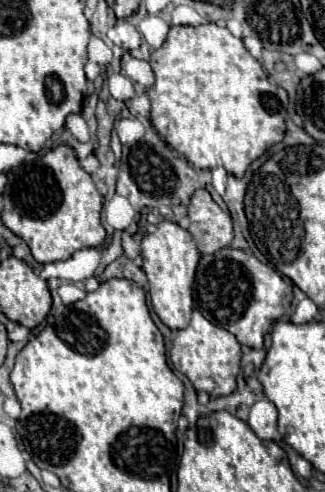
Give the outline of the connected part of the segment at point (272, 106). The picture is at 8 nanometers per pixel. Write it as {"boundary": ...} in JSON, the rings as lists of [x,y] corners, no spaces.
{"boundary":[[[216,23],[196,27],[172,25],[164,45],[154,51],[154,63],[150,55],[150,65],[156,75],[156,83],[146,91],[152,103],[150,121],[158,133],[166,137],[166,143],[182,153],[194,167],[224,167],[228,173],[242,177],[256,157],[270,145],[282,141],[288,117],[288,95],[268,79],[260,61],[256,61],[246,51],[242,39],[234,37],[226,27]]]}

